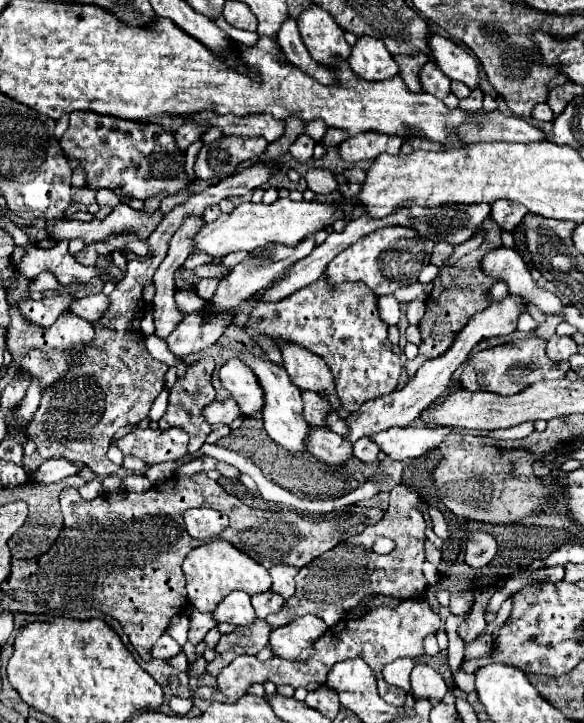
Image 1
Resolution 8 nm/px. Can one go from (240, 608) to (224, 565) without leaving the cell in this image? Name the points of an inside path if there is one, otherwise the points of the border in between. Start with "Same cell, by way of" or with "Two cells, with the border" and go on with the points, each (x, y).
Two cells, with the border (212, 613), (216, 610), (216, 607), (218, 607), (218, 605), (230, 593), (232, 593), (232, 591), (246, 592), (248, 593), (248, 595), (251, 596)

